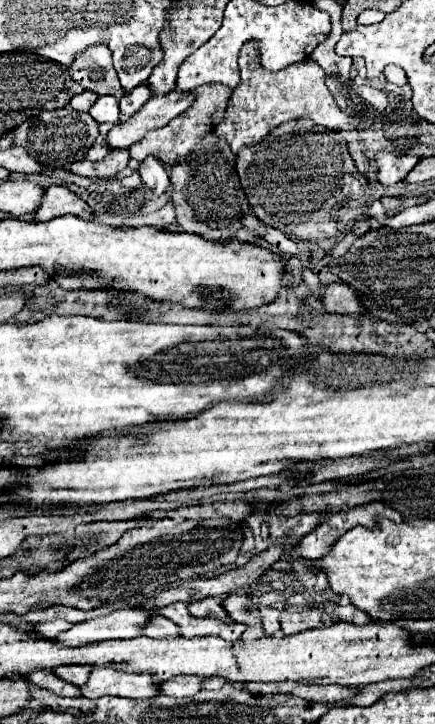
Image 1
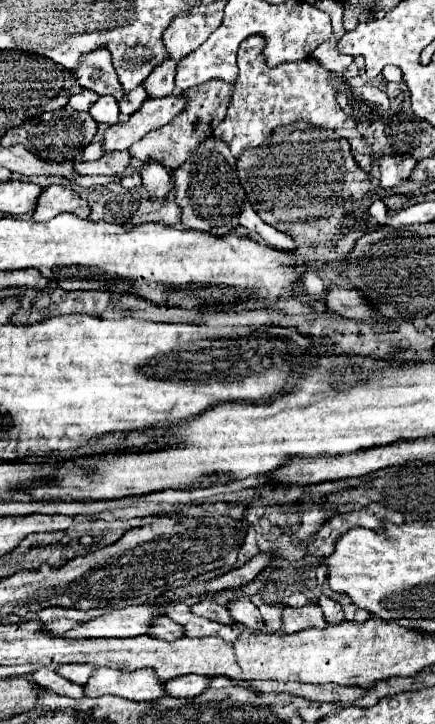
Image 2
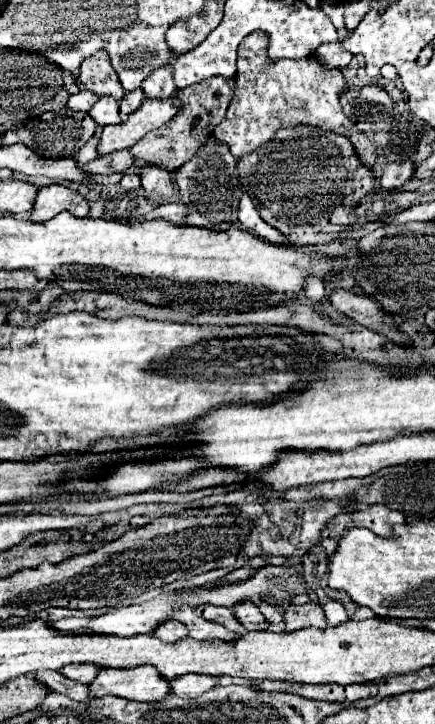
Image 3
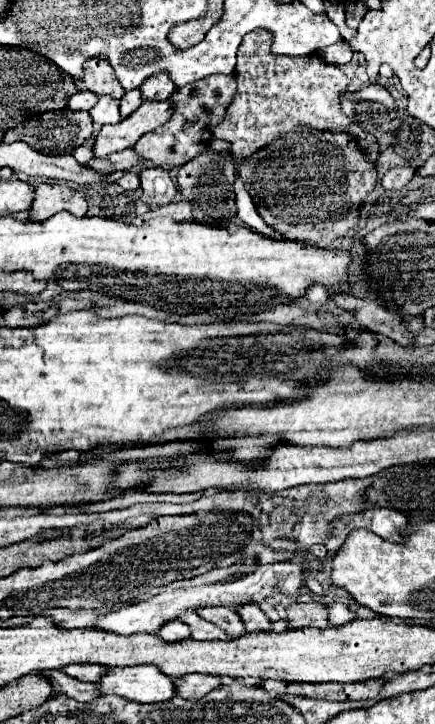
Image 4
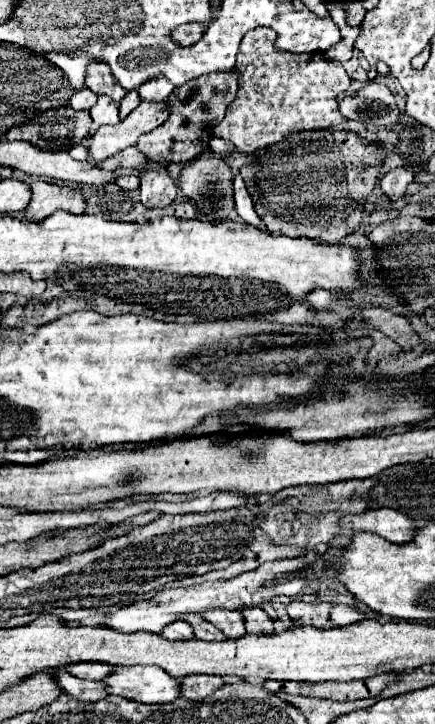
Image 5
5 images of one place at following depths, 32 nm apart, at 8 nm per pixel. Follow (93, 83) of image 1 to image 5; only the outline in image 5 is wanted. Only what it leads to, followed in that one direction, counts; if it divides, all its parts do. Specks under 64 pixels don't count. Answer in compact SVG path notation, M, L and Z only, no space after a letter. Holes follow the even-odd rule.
M92 60L86 68L86 80L84 80L84 86L88 90L92 90L94 94L108 94L112 100L120 102L122 96L126 94L124 88L120 88L118 80L114 78L110 66L106 62L98 62L98 60Z

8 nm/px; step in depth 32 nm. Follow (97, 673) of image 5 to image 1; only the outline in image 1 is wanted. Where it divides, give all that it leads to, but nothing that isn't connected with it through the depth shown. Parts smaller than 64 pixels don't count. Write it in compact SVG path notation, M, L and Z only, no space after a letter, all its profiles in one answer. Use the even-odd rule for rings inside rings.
M78 664L78 666L60 666L60 668L54 668L52 672L54 672L56 676L60 676L62 680L80 686L80 684L84 684L84 682L88 680L88 672L90 672L90 670L92 670L92 668L84 668L84 666Z

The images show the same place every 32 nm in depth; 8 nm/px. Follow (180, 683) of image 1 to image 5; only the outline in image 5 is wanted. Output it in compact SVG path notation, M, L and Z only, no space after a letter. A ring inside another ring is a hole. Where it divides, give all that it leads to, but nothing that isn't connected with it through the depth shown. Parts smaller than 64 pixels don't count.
M190 674L178 680L180 684L180 694L182 698L188 700L202 700L208 694L212 694L214 690L222 688L222 676L208 676L208 674Z

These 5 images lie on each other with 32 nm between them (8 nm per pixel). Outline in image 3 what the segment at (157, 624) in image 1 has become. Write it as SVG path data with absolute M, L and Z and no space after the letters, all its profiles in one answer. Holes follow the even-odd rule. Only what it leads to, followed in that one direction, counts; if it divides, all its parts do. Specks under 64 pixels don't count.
M162 620L152 634L164 642L172 642L172 640L180 640L188 636L188 630L184 630L184 626L176 620Z

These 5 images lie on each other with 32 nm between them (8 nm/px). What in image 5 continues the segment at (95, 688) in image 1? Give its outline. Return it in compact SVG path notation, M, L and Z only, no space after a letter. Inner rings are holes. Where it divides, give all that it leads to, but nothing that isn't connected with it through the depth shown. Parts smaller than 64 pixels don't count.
M156 666L114 668L102 682L108 694L144 704L162 704L180 696L178 680Z

